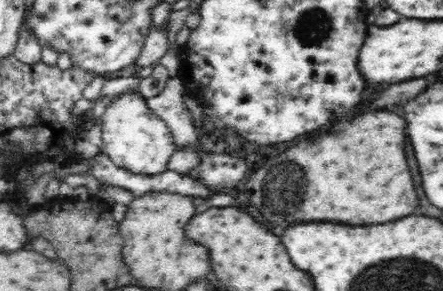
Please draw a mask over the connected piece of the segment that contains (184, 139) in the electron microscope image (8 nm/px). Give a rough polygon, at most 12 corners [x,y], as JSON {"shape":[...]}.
{"shape":[[169,77],[148,106],[172,132],[174,152],[197,145],[184,85]]}

